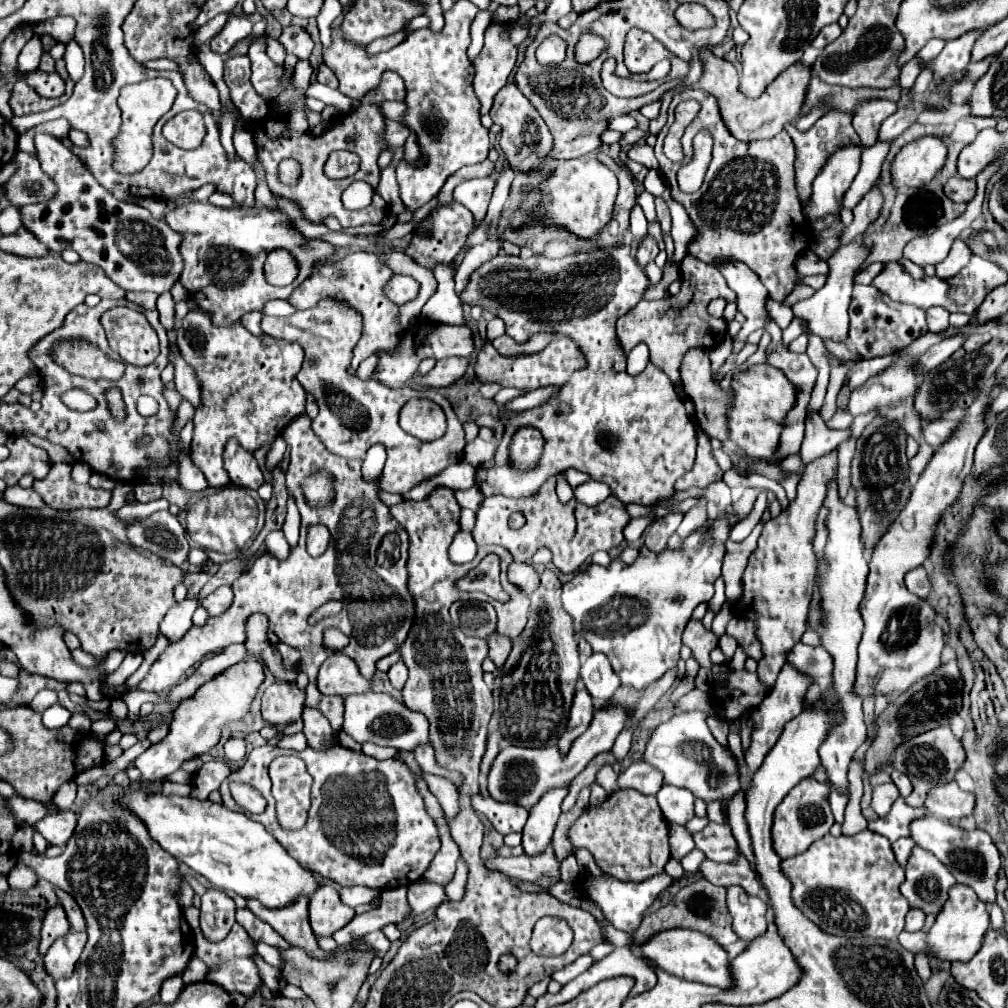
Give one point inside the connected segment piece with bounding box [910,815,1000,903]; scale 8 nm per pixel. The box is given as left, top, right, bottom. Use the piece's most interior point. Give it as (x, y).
(972, 858)

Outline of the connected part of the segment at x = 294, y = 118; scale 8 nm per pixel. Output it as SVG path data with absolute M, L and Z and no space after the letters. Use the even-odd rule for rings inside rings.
M305 108L289 116L289 125L299 133L305 133L309 129Z

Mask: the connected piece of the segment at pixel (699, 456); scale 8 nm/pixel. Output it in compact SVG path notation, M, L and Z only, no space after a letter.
M698 432L697 446L703 446L697 449L696 459L692 471L688 471L684 477L676 481L676 491L688 489L688 487L708 487L714 481L722 479L722 469L712 455L711 446L708 436Z

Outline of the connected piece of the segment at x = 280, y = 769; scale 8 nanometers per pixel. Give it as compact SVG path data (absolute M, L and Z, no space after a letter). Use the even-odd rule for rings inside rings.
M276 757L270 763L270 779L272 779L272 797L276 799L276 815L284 829L300 829L308 819L310 809L310 787L312 777L306 771L306 765L300 757Z

